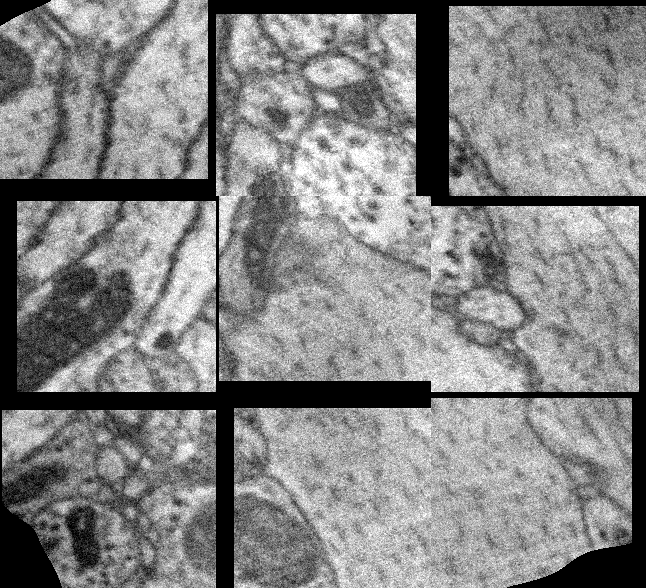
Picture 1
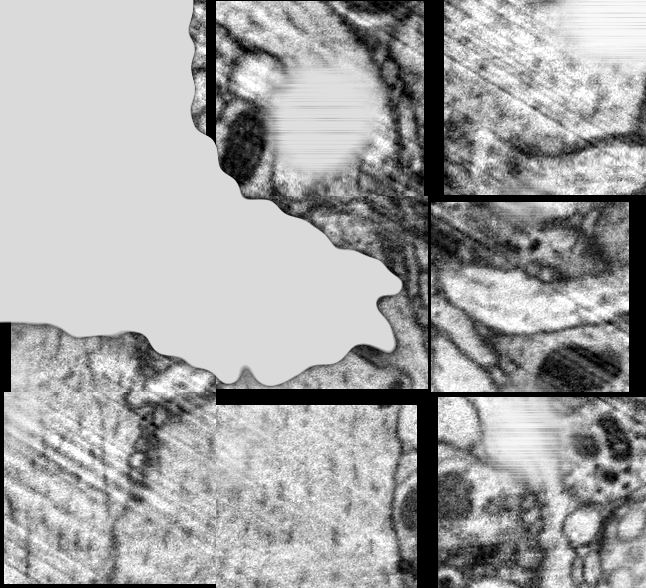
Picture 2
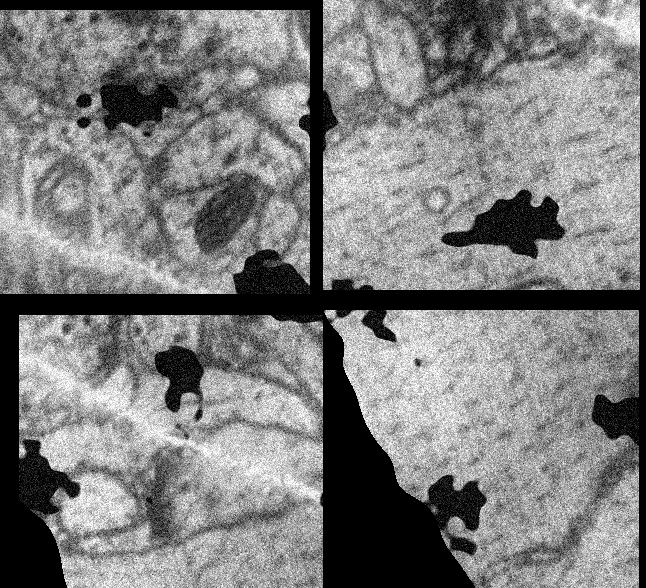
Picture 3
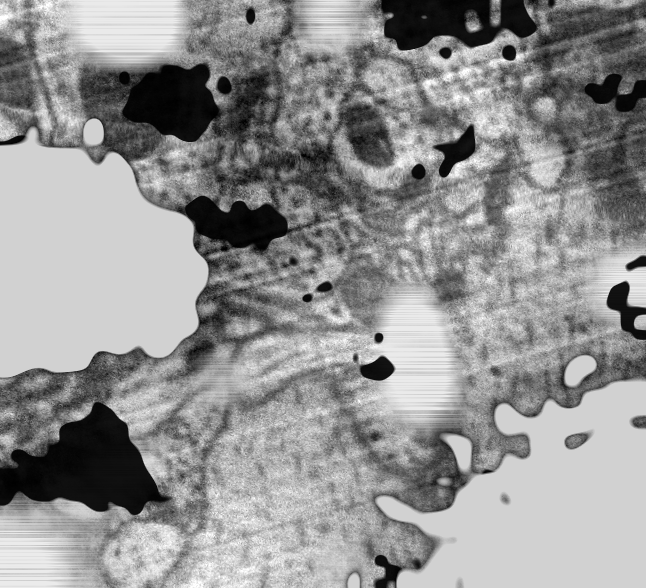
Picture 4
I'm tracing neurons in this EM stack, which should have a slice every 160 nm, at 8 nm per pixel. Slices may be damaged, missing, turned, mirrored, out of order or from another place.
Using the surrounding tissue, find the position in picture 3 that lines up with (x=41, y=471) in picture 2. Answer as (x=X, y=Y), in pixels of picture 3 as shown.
(x=368, y=244)

